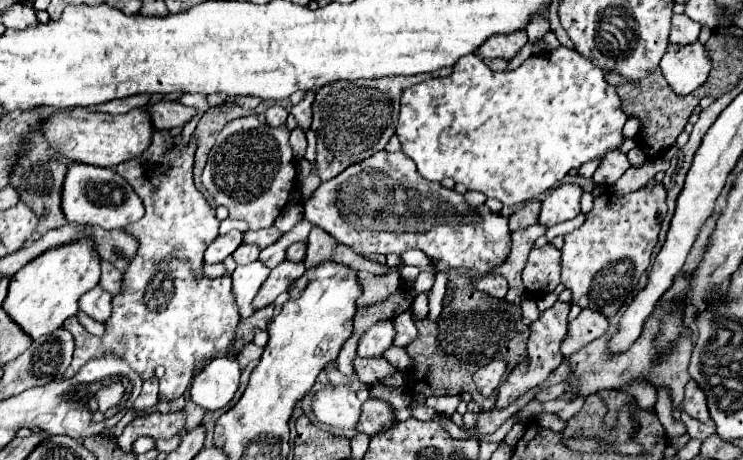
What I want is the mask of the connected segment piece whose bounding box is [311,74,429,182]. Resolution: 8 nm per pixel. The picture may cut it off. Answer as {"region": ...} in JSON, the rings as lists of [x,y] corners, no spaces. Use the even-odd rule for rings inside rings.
{"region":[[[427,74],[415,76],[387,76],[379,80],[341,80],[323,86],[315,94],[313,102],[313,124],[311,130],[317,134],[317,174],[319,178],[331,180],[343,172],[351,162],[361,162],[375,152],[383,150],[389,138],[395,134],[399,120],[401,94],[417,82],[427,80]]]}

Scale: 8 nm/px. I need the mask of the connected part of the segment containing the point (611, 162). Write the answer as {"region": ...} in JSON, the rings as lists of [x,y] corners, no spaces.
{"region":[[[619,150],[617,152],[611,152],[611,154],[607,154],[601,160],[599,168],[593,174],[593,180],[595,180],[595,184],[611,186],[611,184],[615,184],[625,174],[625,170],[629,166],[631,164],[629,164],[629,160],[627,160],[627,156],[623,152],[619,152]]]}

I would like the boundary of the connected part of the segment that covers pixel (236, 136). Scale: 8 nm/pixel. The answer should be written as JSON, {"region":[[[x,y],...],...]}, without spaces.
{"region":[[[251,114],[231,120],[219,132],[201,180],[215,204],[229,210],[229,218],[247,222],[249,230],[261,230],[271,228],[287,204],[289,190],[295,186],[295,172],[287,126],[271,128]]]}

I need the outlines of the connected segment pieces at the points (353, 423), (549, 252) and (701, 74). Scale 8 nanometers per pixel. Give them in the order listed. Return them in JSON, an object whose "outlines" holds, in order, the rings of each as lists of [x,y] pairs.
{"outlines":[[[[347,386],[317,390],[313,410],[319,422],[341,430],[355,430],[361,420],[361,400]]],[[[551,242],[543,248],[531,250],[527,264],[523,268],[523,284],[529,294],[553,292],[561,282],[561,250]]],[[[699,42],[687,46],[669,44],[665,56],[661,58],[661,72],[665,80],[681,96],[699,88],[707,80],[709,70],[711,62]]]]}

